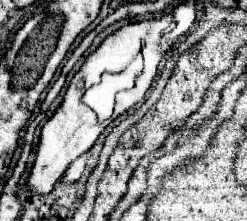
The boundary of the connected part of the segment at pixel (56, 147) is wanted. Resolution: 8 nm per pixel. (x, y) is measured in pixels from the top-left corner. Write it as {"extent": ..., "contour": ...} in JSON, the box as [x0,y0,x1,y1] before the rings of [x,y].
{"extent":[28,92,110,194],"contour":[[[66,92],[62,104],[58,106],[58,110],[54,112],[54,116],[44,124],[42,128],[42,136],[38,142],[38,150],[36,150],[36,162],[34,168],[28,176],[28,186],[34,192],[40,194],[48,194],[52,192],[54,184],[64,176],[64,172],[68,170],[68,166],[86,150],[90,150],[94,146],[94,142],[98,140],[98,136],[102,134],[102,130],[110,124],[110,122],[102,122],[98,124],[96,114],[82,104],[82,96],[84,92],[76,94],[76,92]]]}

